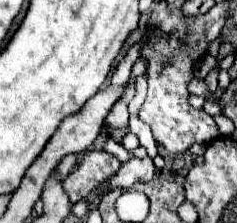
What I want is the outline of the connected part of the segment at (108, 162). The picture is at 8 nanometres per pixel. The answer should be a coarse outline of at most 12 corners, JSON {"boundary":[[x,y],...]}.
{"boundary":[[86,152],[64,180],[70,202],[92,194],[120,168],[108,152]]}

